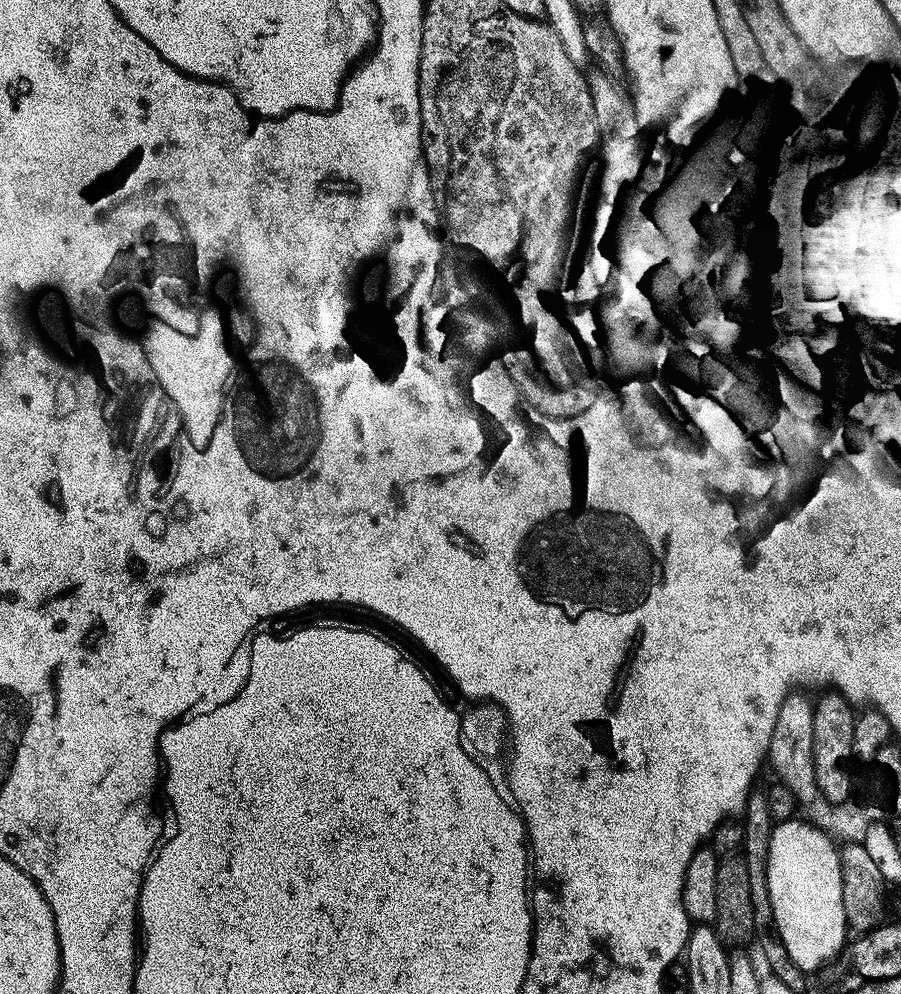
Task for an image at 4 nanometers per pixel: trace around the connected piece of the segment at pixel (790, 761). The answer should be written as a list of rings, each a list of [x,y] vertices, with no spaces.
[[[790,694],[782,702],[778,710],[778,719],[774,722],[774,734],[770,734],[770,746],[766,757],[767,767],[772,767],[772,772],[777,781],[786,786],[794,794],[797,805],[803,806],[821,797],[818,790],[818,778],[814,778],[814,714],[812,713],[813,701],[807,700],[807,695]]]

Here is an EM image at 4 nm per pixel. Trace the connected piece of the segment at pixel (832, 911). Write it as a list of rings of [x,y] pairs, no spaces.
[[[801,818],[777,823],[770,838],[768,855],[768,889],[774,922],[790,958],[805,974],[816,974],[829,962],[835,961],[845,947],[844,932],[849,931],[846,914],[842,910],[842,862],[837,841],[822,829]]]

